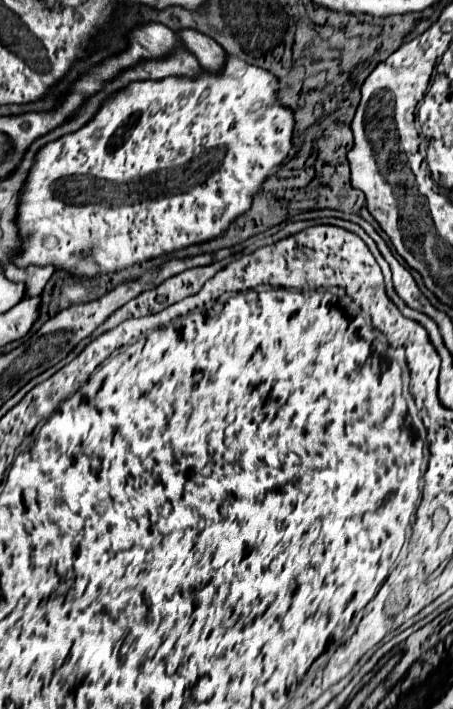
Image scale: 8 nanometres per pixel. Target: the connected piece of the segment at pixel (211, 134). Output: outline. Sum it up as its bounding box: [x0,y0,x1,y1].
[13,56,295,278]

